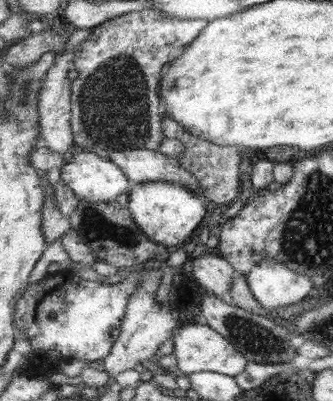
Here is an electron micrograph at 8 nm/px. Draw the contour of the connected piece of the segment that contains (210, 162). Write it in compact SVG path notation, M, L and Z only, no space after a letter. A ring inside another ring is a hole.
M162 108L162 116L164 118L164 135L167 138L175 138L182 140L186 146L186 152L182 154L179 162L187 167L199 179L202 186L202 194L205 198L209 197L213 202L229 206L233 200L239 196L239 188L241 188L241 146L219 146L209 140L205 140L187 132L181 124L173 120L168 112Z

